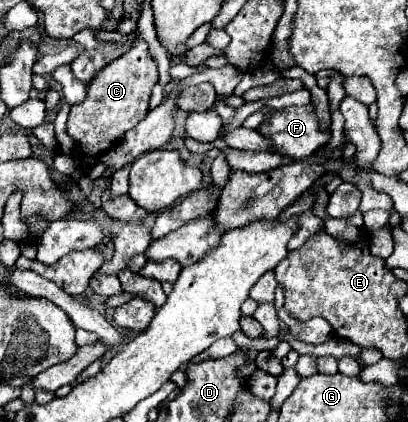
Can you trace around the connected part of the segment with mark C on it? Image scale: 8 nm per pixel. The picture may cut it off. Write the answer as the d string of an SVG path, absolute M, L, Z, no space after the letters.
M136 42L126 54L122 54L120 58L112 60L110 64L106 64L88 84L86 88L86 98L82 104L72 104L70 108L70 116L66 122L66 132L70 134L70 138L74 140L74 144L78 146L78 152L82 158L86 158L86 166L94 164L94 158L98 158L100 154L108 152L130 128L134 128L140 120L144 120L144 116L148 114L148 102L150 102L150 92L152 86L158 82L158 68L156 62L150 58L148 54L148 44L146 42Z

